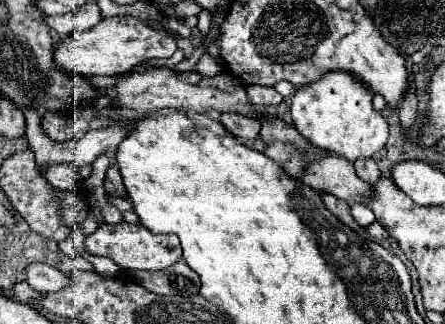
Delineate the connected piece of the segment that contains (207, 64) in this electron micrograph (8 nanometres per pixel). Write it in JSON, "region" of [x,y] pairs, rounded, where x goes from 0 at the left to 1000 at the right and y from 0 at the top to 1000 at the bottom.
{"region":[[[461,160],[461,173],[447,185],[447,198],[443,198],[443,216],[452,216],[452,228],[465,228],[465,235],[483,235],[483,228],[497,228],[497,198],[492,191],[483,191],[465,160]]]}

